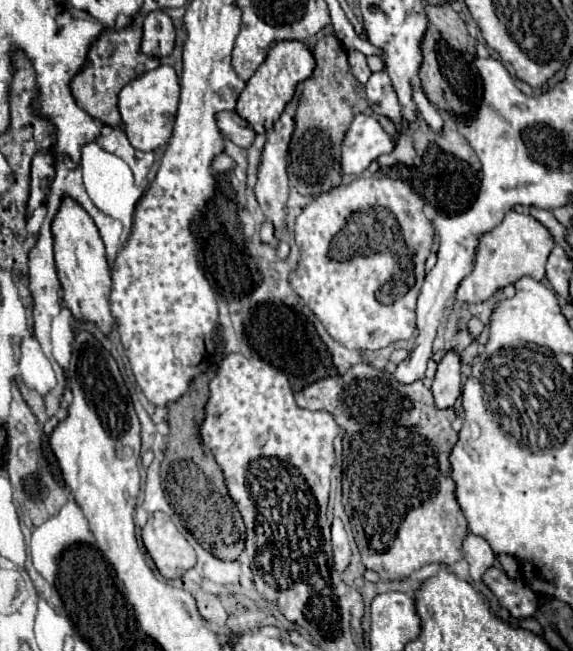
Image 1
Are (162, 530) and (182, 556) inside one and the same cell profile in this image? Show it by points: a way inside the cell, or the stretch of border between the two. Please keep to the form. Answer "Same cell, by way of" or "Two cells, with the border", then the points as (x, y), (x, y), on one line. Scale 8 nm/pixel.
Same cell, by way of (171, 541)

